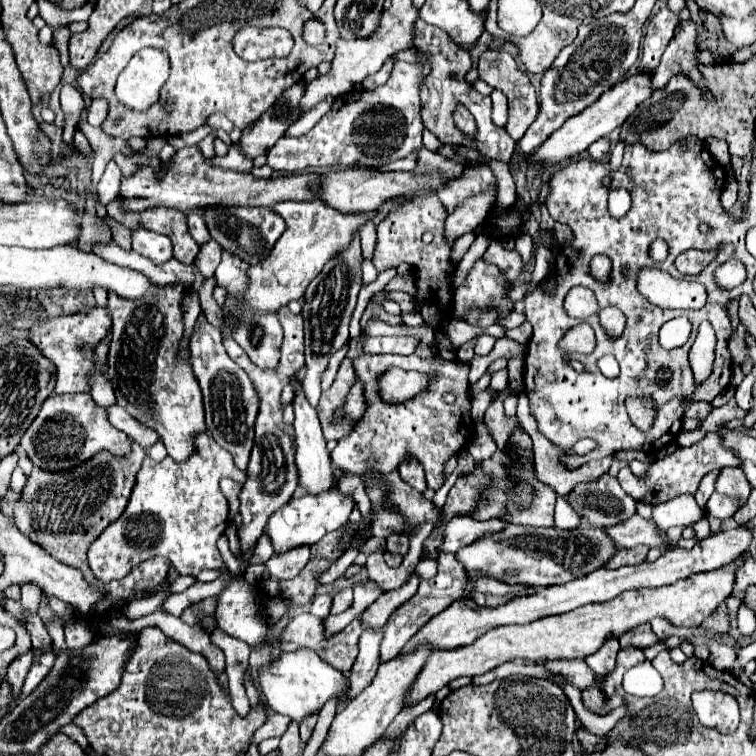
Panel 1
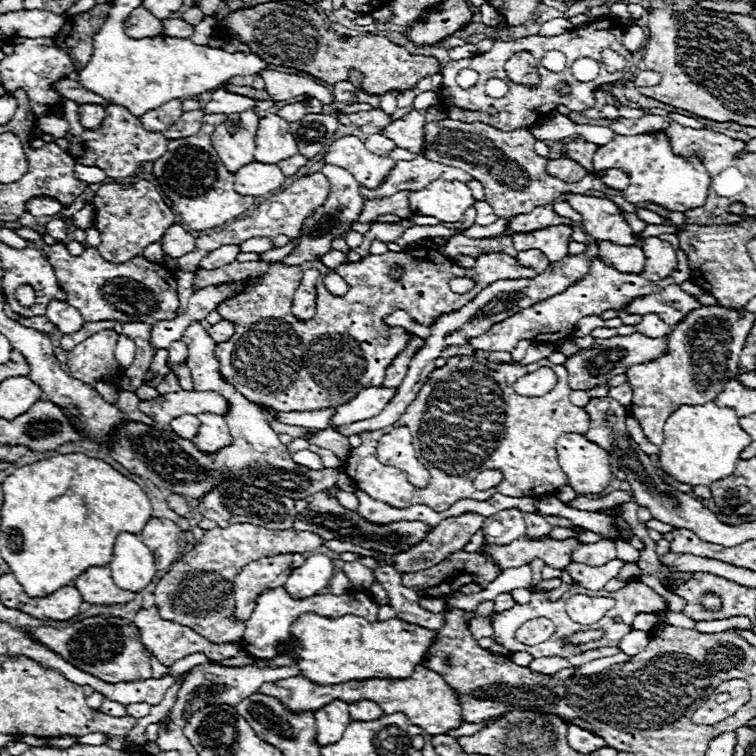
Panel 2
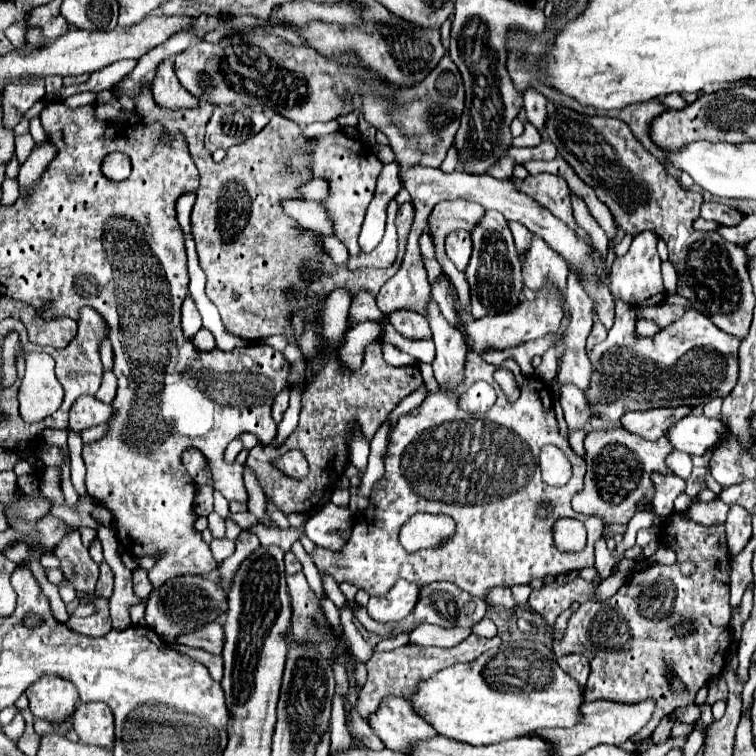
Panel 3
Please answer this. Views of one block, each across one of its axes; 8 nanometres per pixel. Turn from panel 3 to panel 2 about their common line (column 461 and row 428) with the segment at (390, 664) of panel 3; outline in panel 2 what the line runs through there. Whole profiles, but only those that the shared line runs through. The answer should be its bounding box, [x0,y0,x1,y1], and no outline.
[626,306,754,446]

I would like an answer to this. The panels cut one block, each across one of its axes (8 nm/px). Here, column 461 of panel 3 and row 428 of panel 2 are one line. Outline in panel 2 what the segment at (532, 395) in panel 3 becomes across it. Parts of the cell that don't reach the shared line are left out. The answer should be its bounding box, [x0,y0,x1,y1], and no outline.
[346,356,590,512]

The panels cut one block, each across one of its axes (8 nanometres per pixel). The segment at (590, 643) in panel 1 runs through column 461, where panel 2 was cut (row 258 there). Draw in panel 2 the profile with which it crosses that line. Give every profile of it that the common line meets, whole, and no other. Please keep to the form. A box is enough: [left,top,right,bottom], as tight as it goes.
[640,236,678,282]

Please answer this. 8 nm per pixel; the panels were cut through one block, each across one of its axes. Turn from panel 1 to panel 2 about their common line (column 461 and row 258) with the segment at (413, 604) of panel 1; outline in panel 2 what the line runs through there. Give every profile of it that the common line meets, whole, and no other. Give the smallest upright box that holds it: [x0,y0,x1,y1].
[334,242,598,436]

